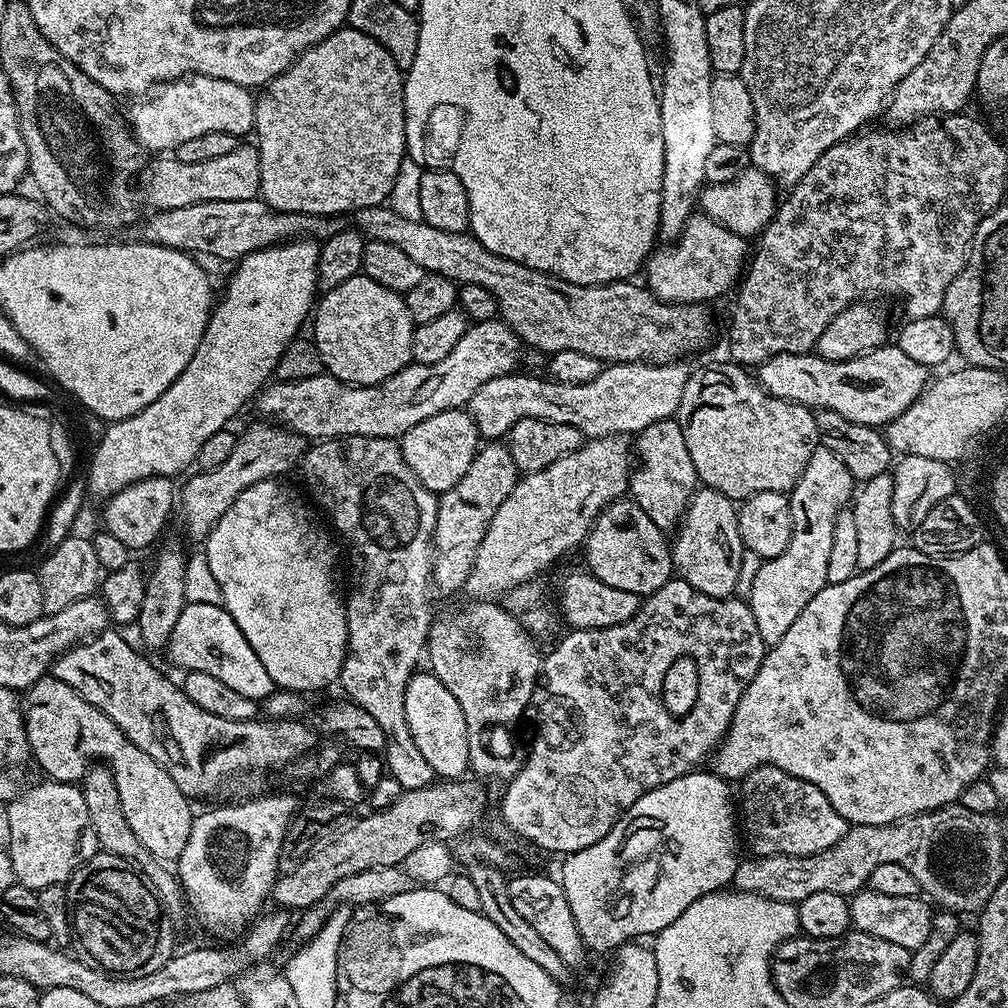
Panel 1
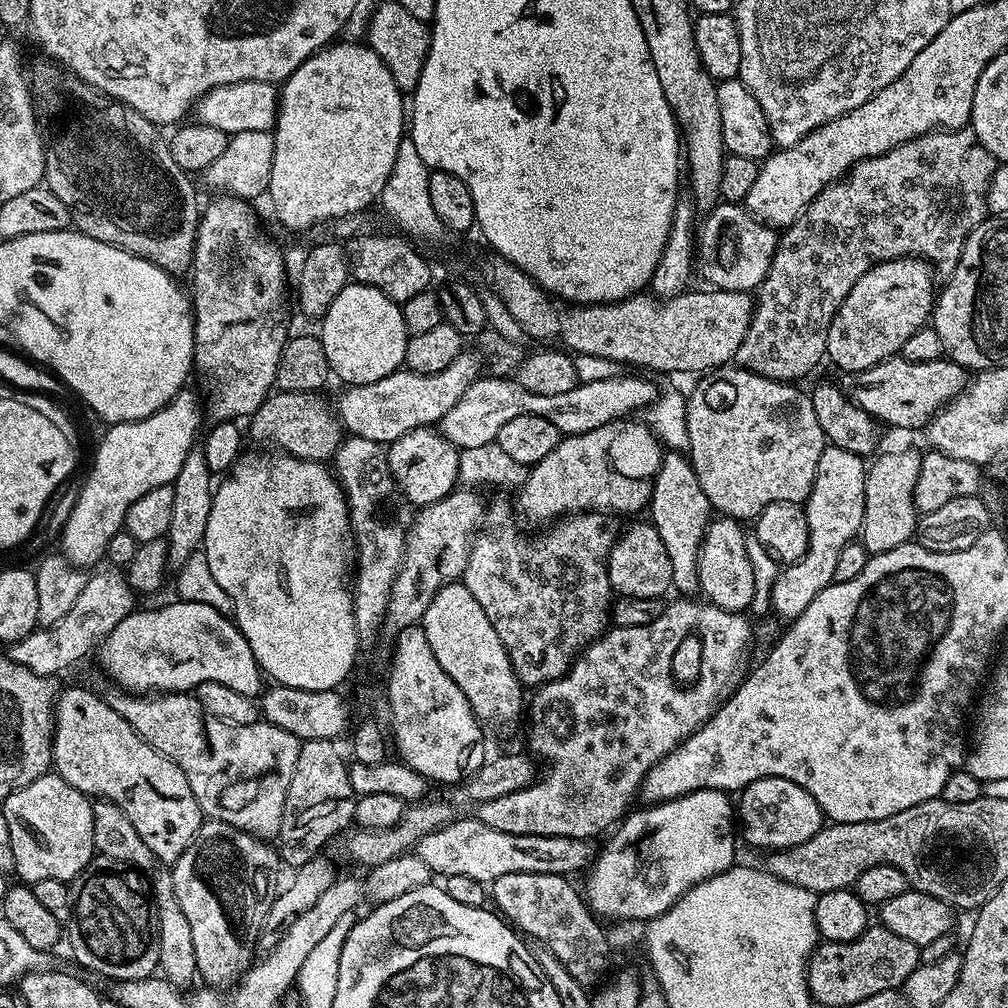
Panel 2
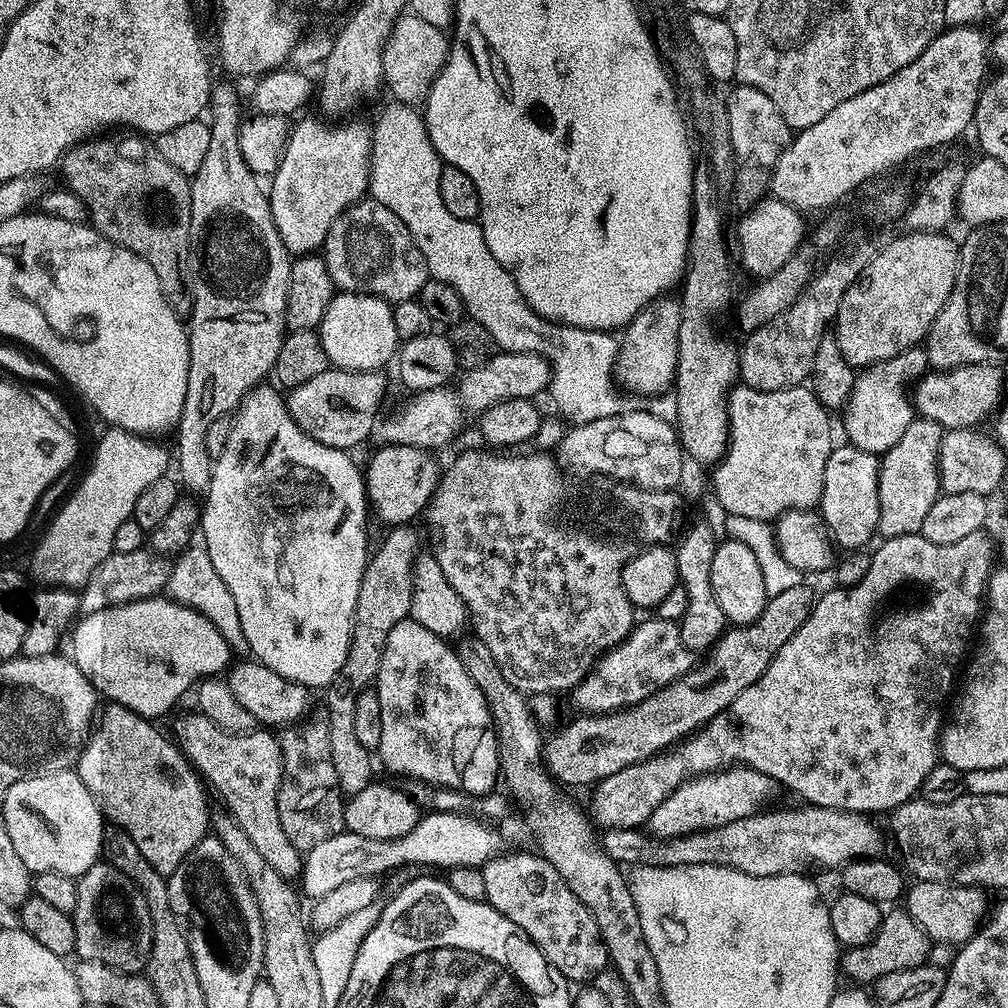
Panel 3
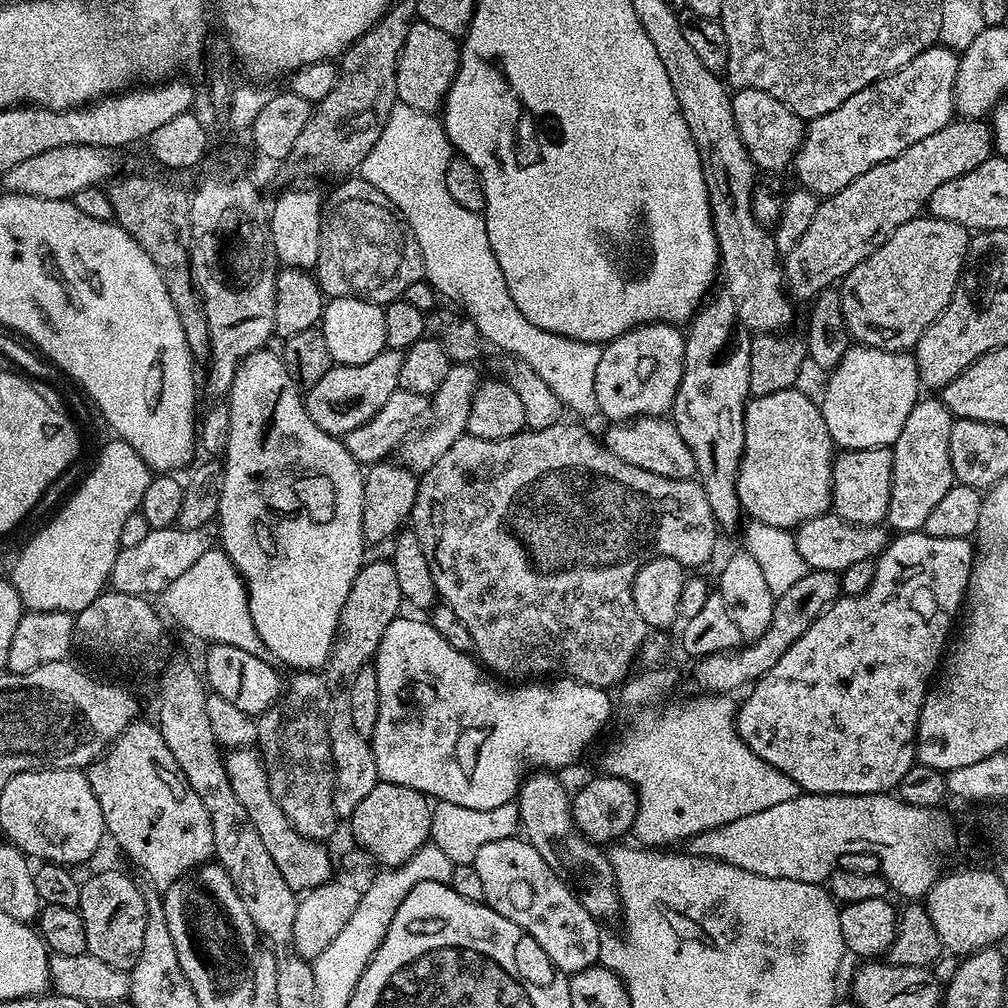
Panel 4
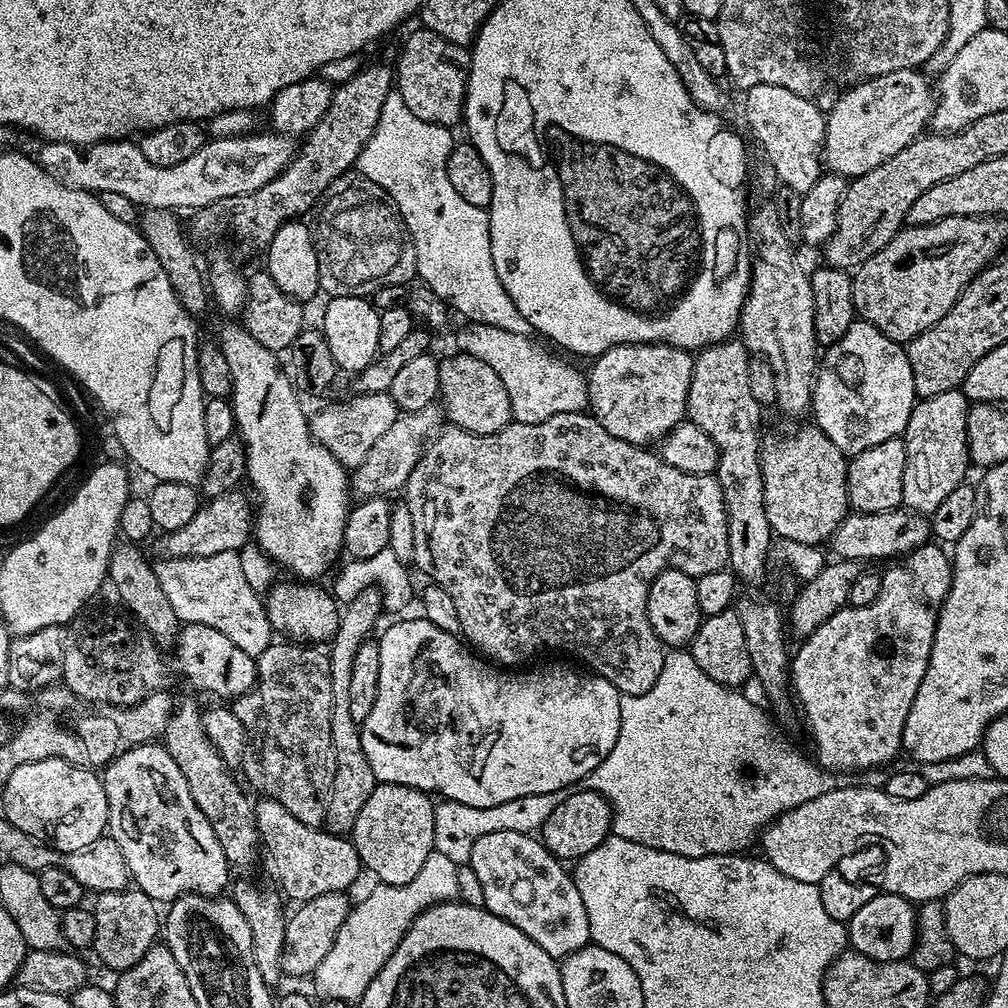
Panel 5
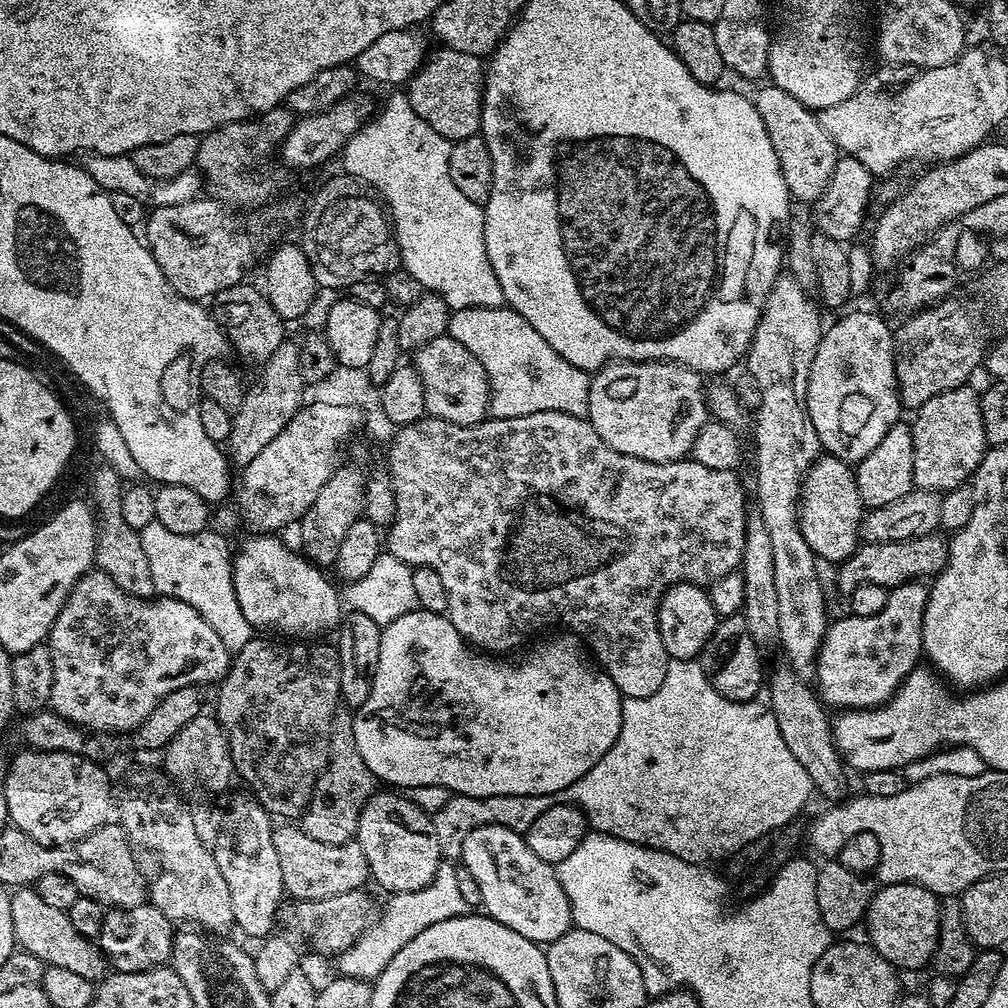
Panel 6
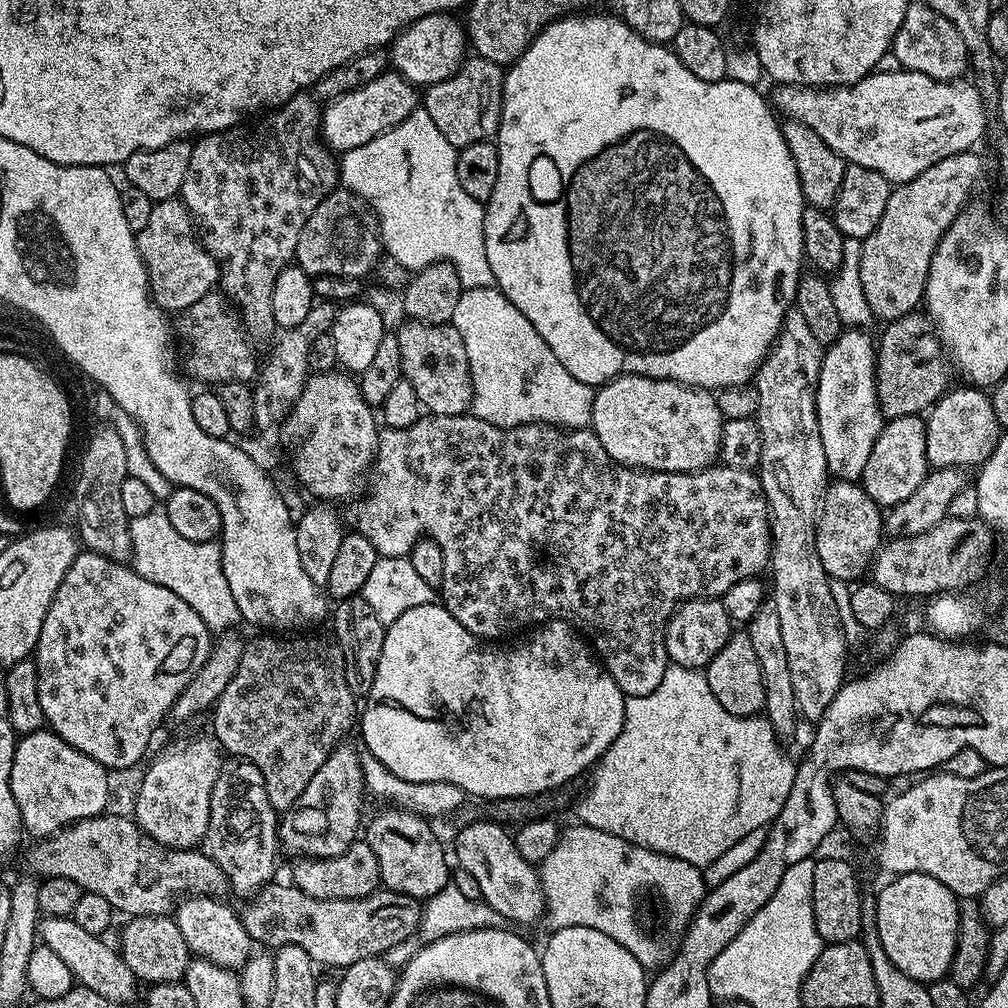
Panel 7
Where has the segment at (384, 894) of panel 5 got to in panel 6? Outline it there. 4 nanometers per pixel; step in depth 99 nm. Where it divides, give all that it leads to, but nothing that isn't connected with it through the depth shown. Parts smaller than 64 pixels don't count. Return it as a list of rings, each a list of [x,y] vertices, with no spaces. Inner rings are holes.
[[[442,862],[428,886],[422,890],[397,892],[387,897],[384,909],[379,909],[378,915],[369,924],[365,932],[346,951],[335,957],[336,972],[341,976],[358,978],[359,980],[375,981],[377,976],[390,966],[390,958],[410,942],[410,938],[418,938],[426,926],[434,926],[434,922],[446,922],[446,918],[458,918],[469,915],[470,906],[466,898],[462,898],[462,890],[456,877],[457,865],[452,862]]]

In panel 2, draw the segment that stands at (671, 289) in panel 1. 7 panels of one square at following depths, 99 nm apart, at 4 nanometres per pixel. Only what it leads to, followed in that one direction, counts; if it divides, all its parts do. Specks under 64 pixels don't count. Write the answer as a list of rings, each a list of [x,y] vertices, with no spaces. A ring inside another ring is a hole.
[[[721,202],[707,213],[708,218],[698,228],[698,264],[704,267],[704,276],[713,289],[722,292],[752,292],[759,289],[760,283],[770,270],[770,262],[776,253],[777,229],[771,224],[756,220],[739,204]]]

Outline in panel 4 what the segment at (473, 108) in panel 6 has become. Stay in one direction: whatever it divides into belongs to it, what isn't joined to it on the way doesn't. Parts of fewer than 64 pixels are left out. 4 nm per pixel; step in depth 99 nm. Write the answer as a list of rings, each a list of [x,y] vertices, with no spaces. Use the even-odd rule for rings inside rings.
[[[413,22],[406,42],[396,60],[396,99],[414,110],[439,113],[448,97],[450,86],[460,65],[460,44],[457,37],[423,22]]]

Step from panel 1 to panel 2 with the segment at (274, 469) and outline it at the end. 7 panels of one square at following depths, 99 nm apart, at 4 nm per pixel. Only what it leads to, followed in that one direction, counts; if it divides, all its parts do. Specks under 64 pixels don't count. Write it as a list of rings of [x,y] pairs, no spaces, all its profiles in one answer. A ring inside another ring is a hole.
[[[273,391],[250,417],[252,425],[246,428],[247,435],[251,439],[253,436],[256,440],[265,440],[268,443],[265,445],[288,452],[298,460],[331,461],[342,439],[342,425],[333,405],[322,397],[315,392]]]

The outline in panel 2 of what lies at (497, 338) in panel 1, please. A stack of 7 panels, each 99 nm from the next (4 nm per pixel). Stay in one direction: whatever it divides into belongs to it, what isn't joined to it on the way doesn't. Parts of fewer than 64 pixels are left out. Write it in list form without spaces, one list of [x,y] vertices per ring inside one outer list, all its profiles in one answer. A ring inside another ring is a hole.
[[[465,350],[438,374],[418,374],[401,370],[369,384],[353,384],[343,389],[334,411],[343,427],[353,436],[370,438],[382,445],[390,445],[402,434],[415,428],[439,425],[440,419],[458,402],[464,391],[482,376],[482,357],[479,351]]]

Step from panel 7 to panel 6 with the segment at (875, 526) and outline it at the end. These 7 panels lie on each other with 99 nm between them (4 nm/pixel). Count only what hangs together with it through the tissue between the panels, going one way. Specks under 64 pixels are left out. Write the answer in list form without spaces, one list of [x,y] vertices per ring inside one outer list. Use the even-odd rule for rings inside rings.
[[[827,454],[821,455],[815,460],[812,468],[804,475],[798,511],[802,538],[806,538],[806,546],[810,546],[813,554],[822,559],[828,559],[836,565],[846,558],[850,558],[850,554],[854,554],[862,543],[862,525],[866,515],[864,503],[858,494],[858,482],[853,465]]]

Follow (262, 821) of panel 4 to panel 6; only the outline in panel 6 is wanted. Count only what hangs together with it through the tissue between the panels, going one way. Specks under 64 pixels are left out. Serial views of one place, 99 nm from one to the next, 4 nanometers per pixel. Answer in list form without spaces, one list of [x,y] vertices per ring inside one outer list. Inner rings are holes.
[[[284,822],[281,825],[274,831],[274,851],[278,853],[278,863],[282,866],[284,891],[293,901],[334,898],[338,894],[361,891],[364,883],[369,883],[366,853],[360,844],[318,842],[318,838],[310,838],[310,834],[303,832],[295,823]]]

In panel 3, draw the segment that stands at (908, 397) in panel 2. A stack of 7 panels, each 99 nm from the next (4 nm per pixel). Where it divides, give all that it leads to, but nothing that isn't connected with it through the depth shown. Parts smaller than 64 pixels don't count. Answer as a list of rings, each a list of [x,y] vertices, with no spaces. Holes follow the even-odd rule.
[[[989,362],[925,371],[924,375],[915,381],[916,389],[911,389],[910,392],[915,411],[923,419],[933,420],[944,430],[976,428],[984,415],[988,411],[991,413],[1001,403],[999,400],[1004,392],[1004,372],[1000,366],[999,363]]]

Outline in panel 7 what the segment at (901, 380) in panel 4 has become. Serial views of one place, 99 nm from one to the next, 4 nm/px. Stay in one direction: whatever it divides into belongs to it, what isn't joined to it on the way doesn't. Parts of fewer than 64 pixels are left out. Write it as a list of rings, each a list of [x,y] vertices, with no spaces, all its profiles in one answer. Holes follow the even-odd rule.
[[[848,328],[841,331],[833,344],[824,348],[822,366],[816,387],[816,417],[822,438],[822,450],[826,450],[826,466],[837,480],[859,481],[870,459],[870,450],[883,430],[886,417],[880,409],[876,393],[876,349],[871,331]]]

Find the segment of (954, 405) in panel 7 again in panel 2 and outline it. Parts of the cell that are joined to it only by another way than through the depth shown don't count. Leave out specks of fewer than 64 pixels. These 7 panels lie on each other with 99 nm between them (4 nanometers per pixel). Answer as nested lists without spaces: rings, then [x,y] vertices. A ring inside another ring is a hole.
[[[904,448],[901,452],[888,452],[885,456],[879,456],[866,468],[866,506],[859,534],[859,539],[870,554],[894,550],[894,546],[909,543],[915,537],[918,519],[914,494],[918,486],[921,453]]]

